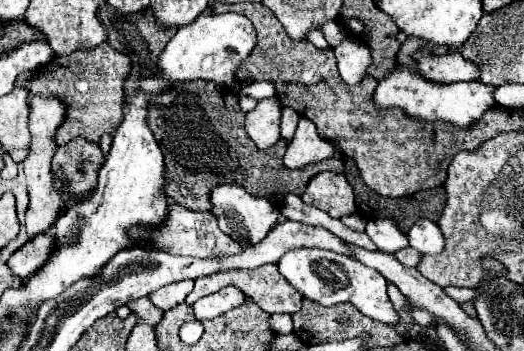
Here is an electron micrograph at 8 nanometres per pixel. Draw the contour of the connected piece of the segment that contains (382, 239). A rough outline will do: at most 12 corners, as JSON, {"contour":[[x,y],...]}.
{"contour":[[393,218],[371,220],[367,234],[385,252],[405,248]]}

